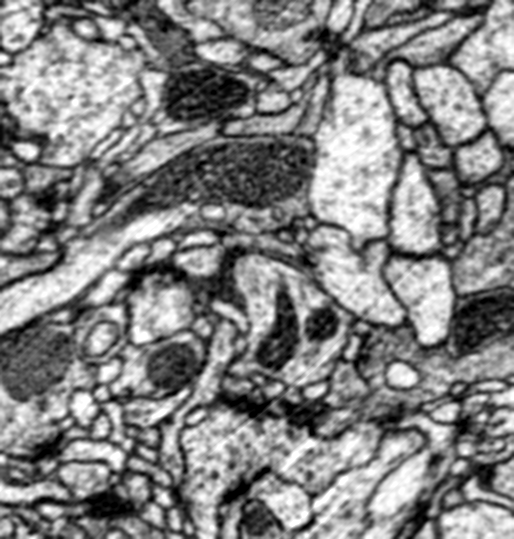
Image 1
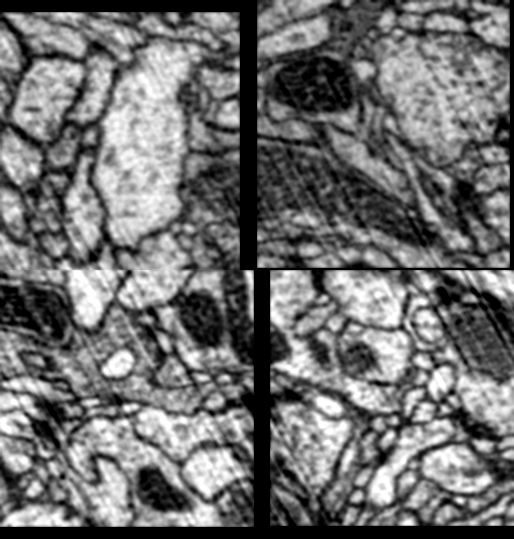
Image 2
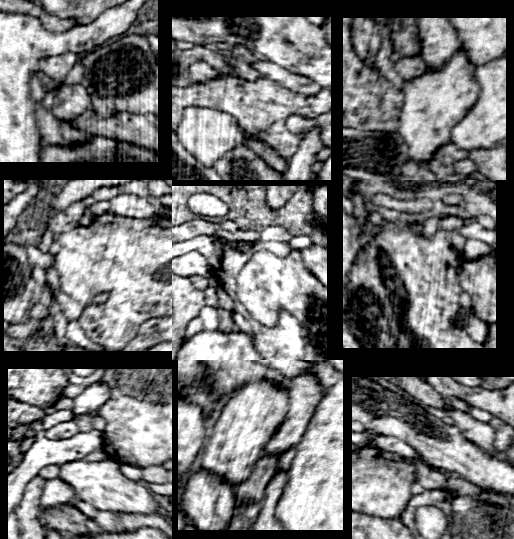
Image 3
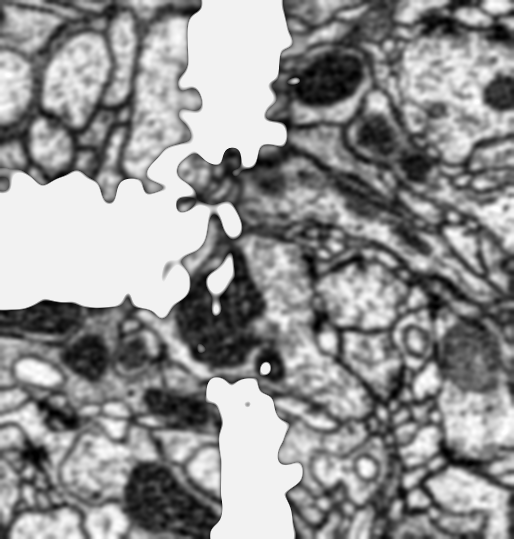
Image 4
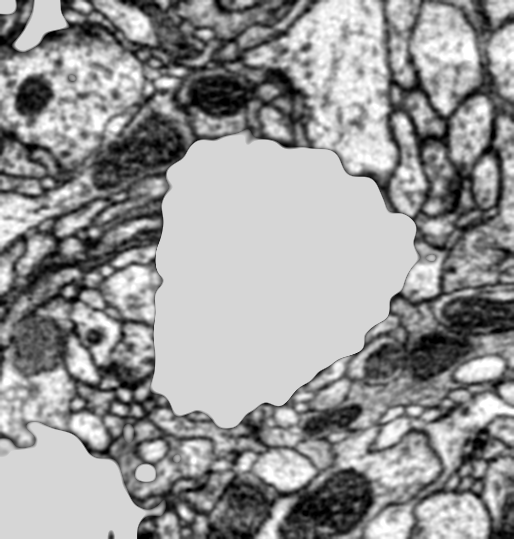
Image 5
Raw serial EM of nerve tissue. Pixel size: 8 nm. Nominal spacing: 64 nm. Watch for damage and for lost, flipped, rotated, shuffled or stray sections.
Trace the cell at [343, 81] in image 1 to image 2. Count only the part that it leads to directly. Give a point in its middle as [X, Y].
[137, 173]

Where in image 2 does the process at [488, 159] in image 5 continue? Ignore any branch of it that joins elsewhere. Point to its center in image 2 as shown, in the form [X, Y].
[9, 201]

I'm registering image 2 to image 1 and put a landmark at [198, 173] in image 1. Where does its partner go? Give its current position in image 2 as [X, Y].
[323, 180]

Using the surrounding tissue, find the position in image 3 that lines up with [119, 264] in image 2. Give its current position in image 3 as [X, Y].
[471, 87]

